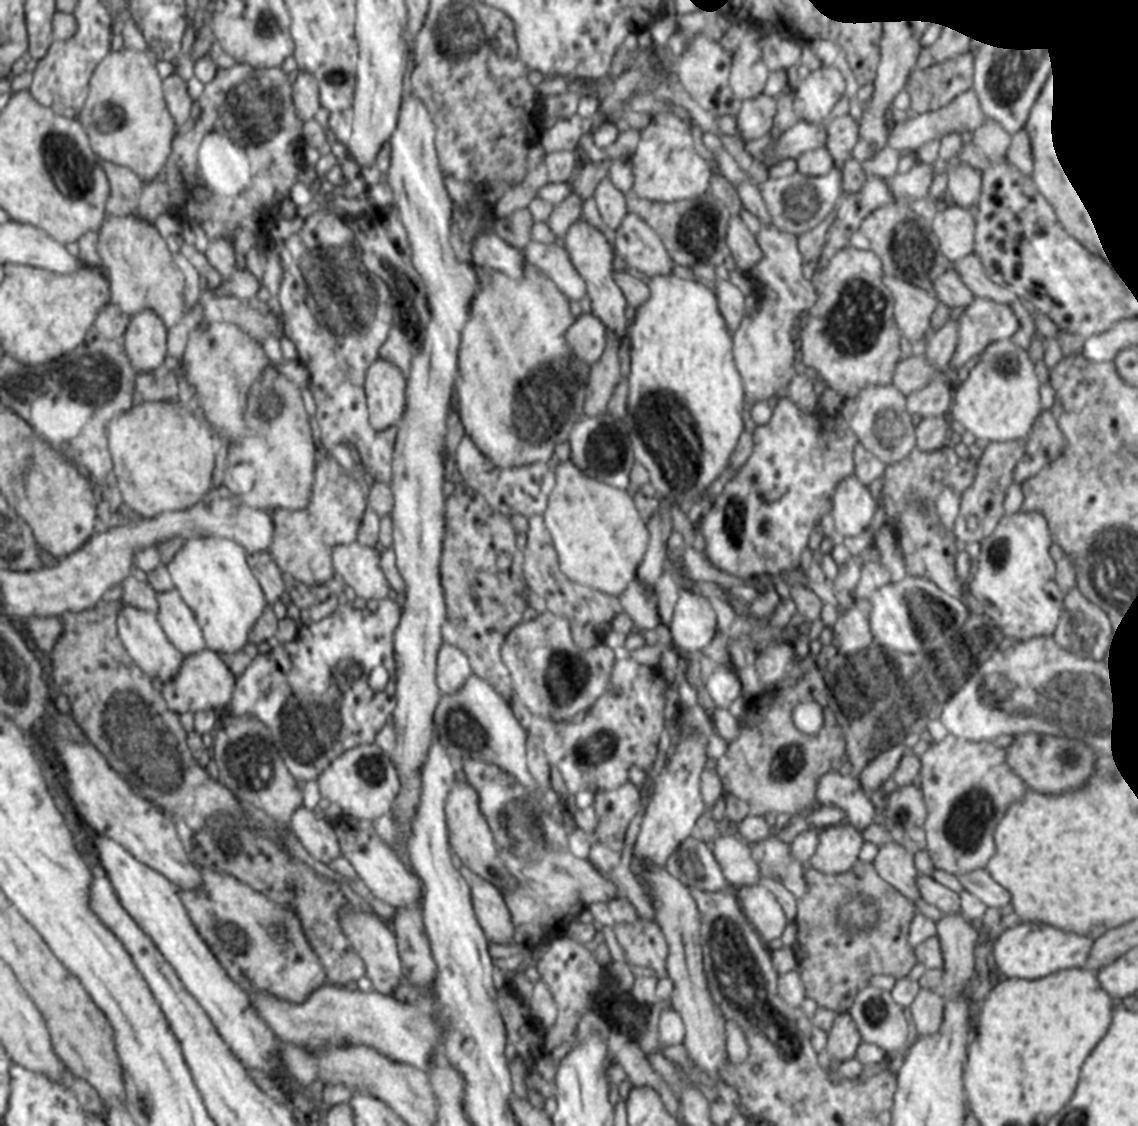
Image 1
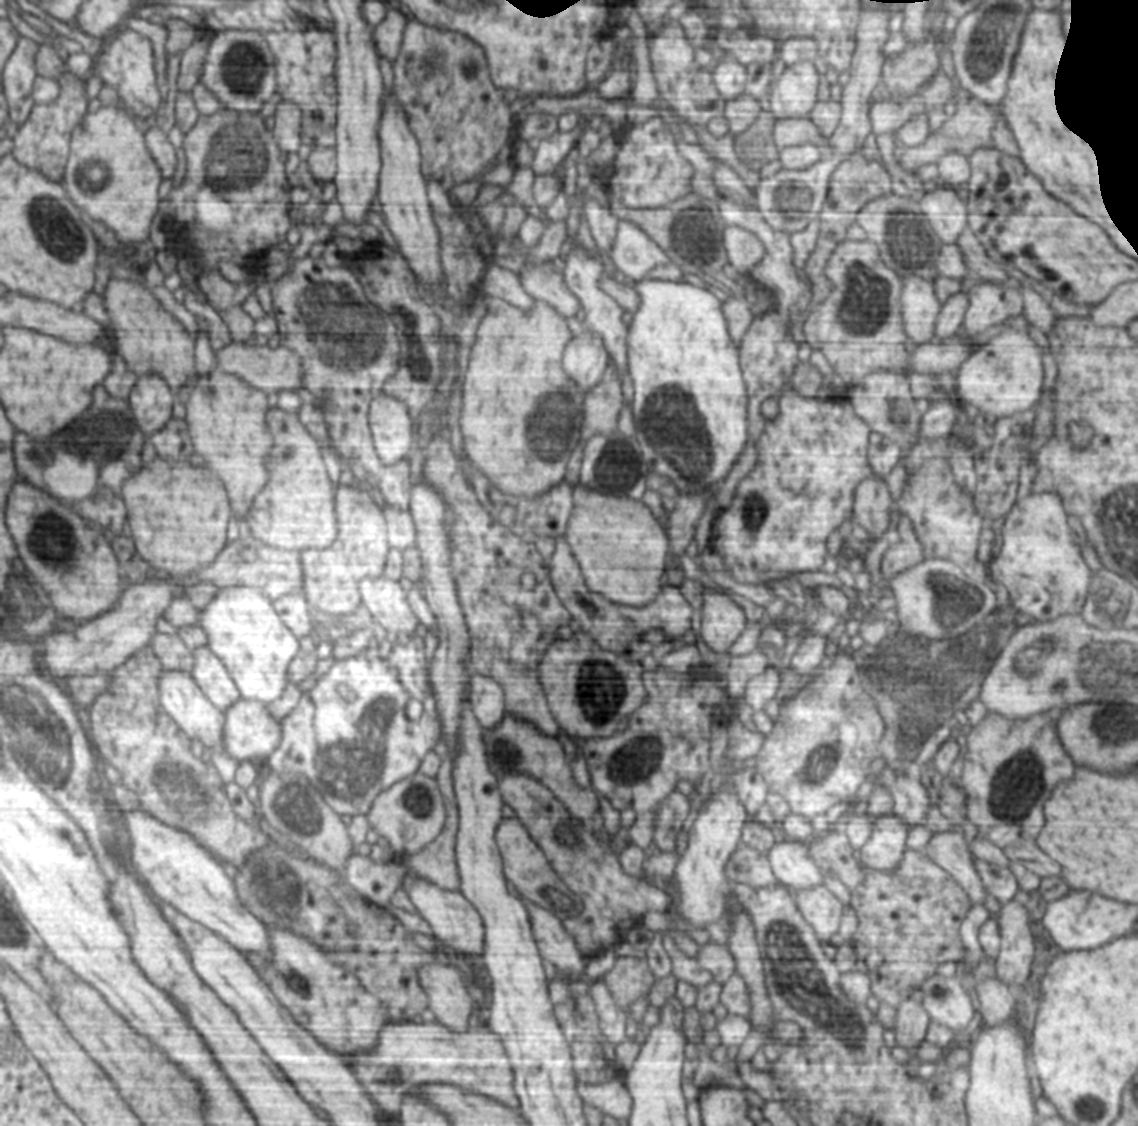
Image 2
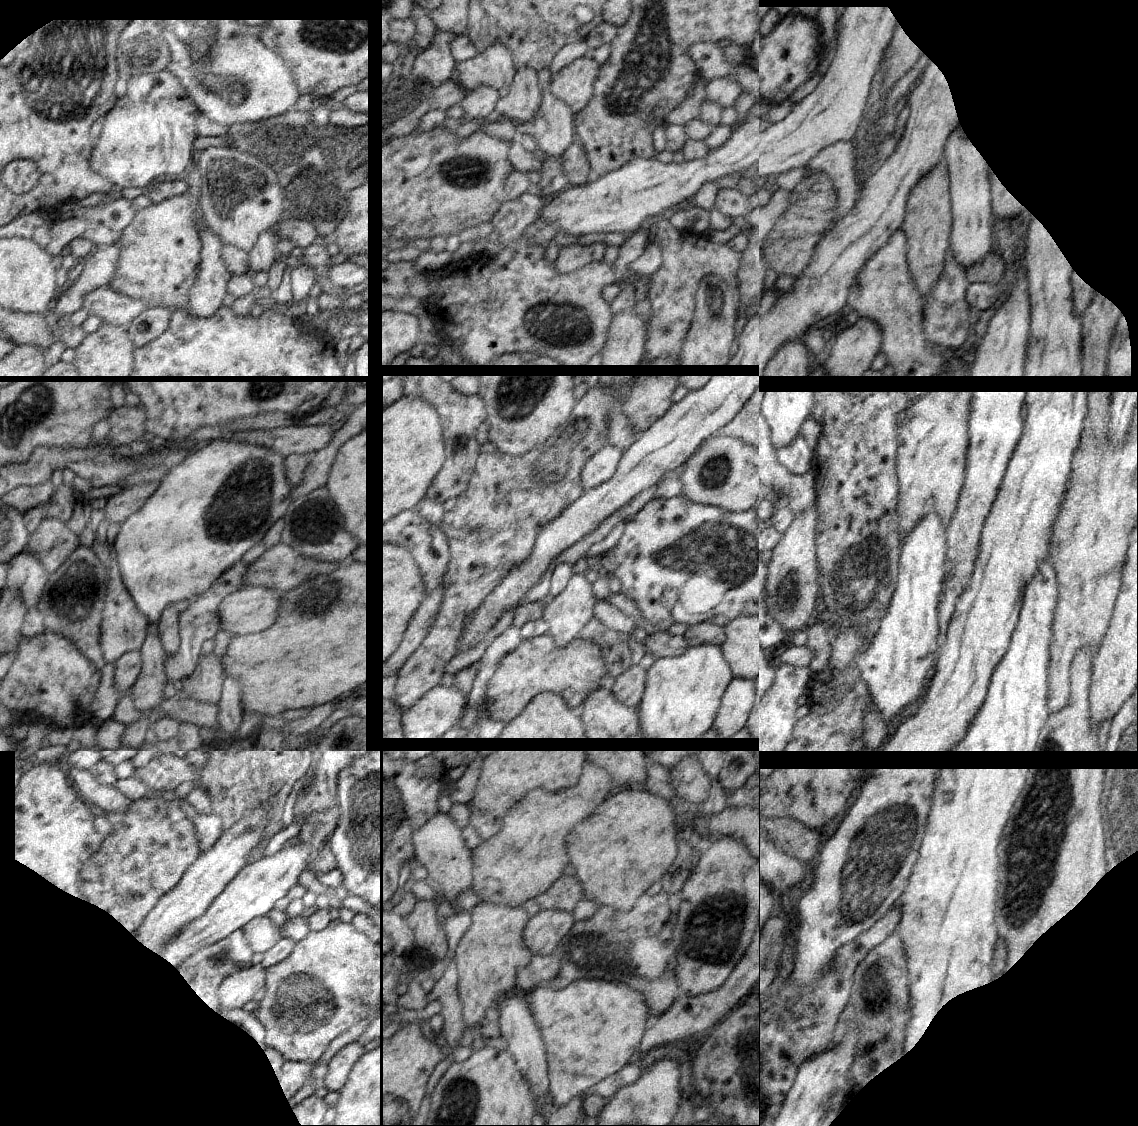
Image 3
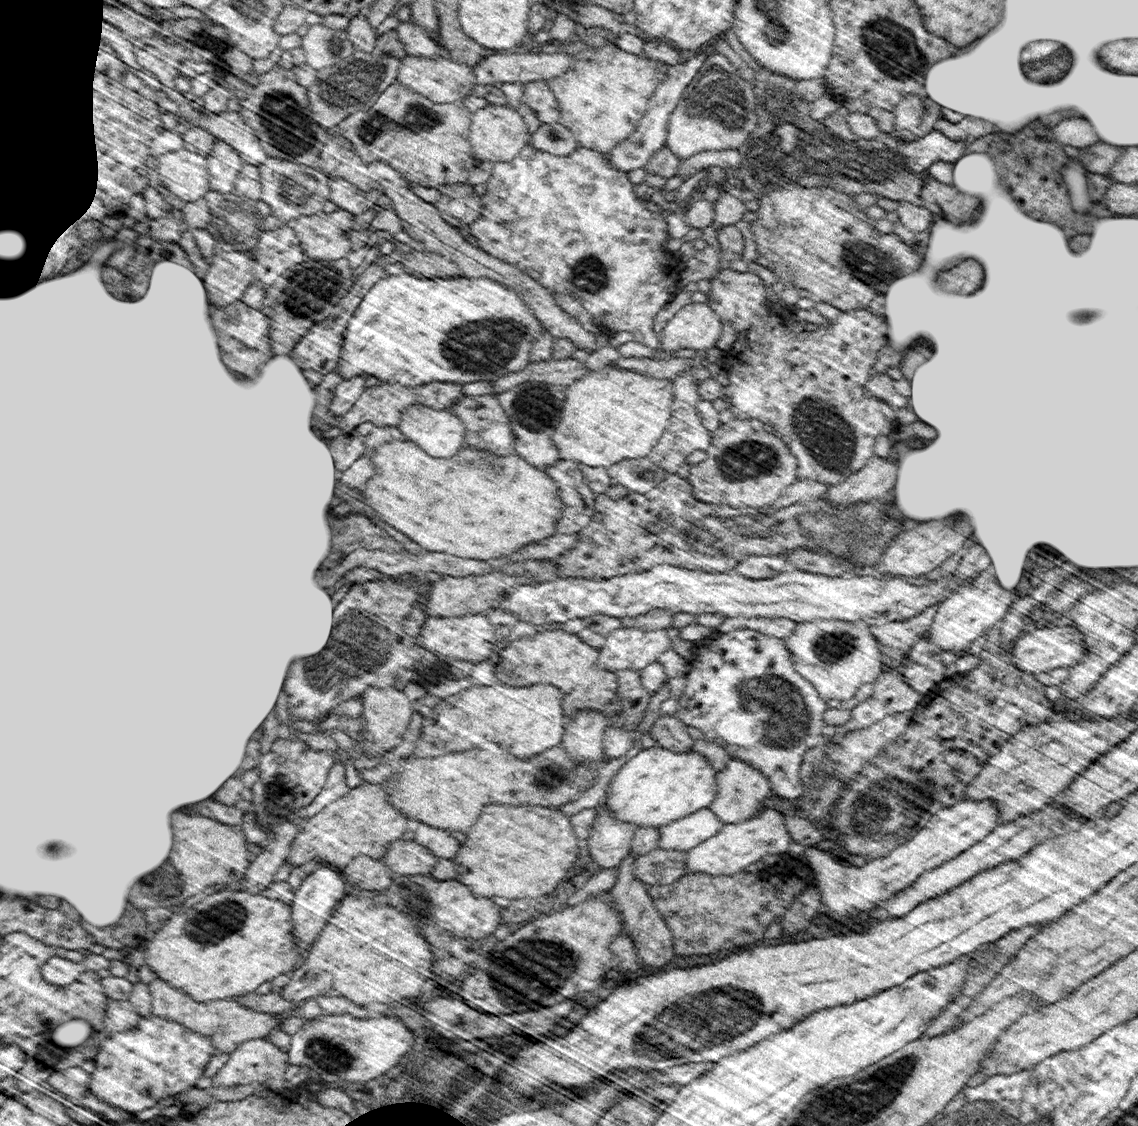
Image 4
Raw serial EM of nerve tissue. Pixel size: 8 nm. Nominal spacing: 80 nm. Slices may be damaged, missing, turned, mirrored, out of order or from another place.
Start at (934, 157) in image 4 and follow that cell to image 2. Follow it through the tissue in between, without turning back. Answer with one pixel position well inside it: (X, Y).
(909, 797)

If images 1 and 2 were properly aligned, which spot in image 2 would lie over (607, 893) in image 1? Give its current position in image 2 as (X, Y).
(662, 903)

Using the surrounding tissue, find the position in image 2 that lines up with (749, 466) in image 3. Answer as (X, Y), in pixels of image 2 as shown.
(406, 834)

